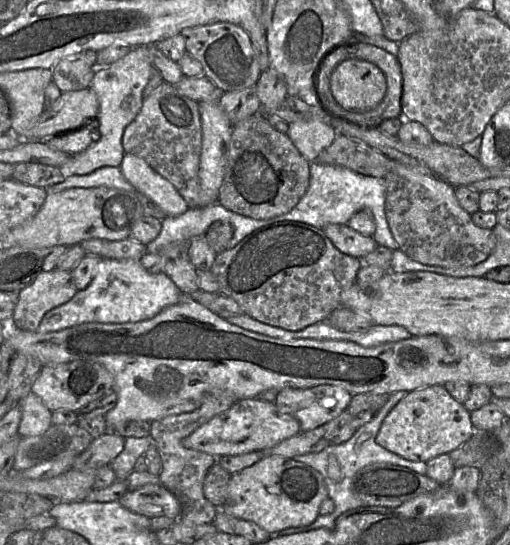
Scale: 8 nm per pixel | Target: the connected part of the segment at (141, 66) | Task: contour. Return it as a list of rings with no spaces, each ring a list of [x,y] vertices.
[[[150,46],[134,47],[123,58],[112,64],[95,68],[91,87],[100,104],[97,117],[100,125],[100,137],[85,151],[71,156],[68,161],[60,166],[67,174],[86,175],[101,167],[121,166],[126,154],[122,145],[123,133],[142,108],[143,90],[153,69]]]

